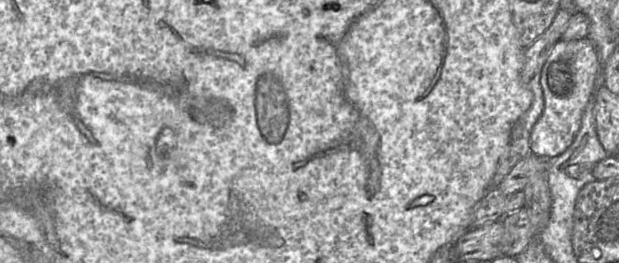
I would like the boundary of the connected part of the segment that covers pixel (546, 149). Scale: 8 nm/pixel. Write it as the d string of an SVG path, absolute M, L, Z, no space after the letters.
M587 37L571 41L560 39L556 42L541 71L544 109L531 131L532 154L549 160L567 150L580 128L588 101L595 95L597 77L601 72L599 54Z

